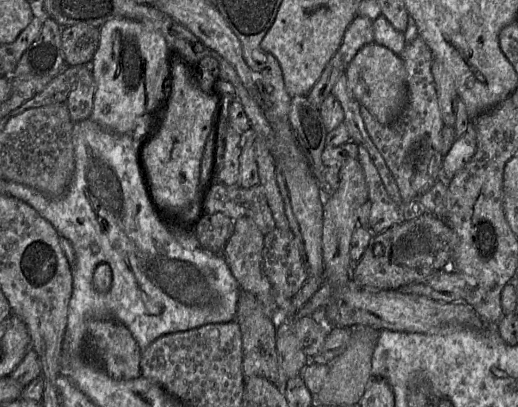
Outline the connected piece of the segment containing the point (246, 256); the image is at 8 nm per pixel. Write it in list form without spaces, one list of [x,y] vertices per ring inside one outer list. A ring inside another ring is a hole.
[[[240,217],[235,220],[234,231],[221,254],[236,278],[241,290],[254,295],[262,305],[266,315],[272,318],[278,307],[273,296],[271,284],[265,276],[263,269],[263,246],[264,234],[258,229],[254,221],[248,217]]]

